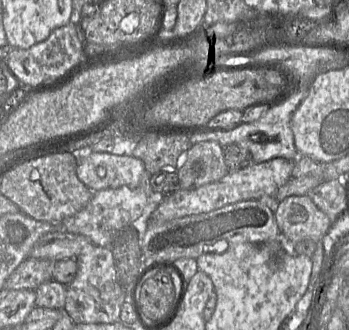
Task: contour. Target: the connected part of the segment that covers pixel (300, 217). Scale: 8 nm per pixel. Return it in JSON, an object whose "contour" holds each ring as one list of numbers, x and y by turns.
{"contour":[[307,195,289,196,279,202,274,211,281,237,290,243,298,242,302,239,312,239,320,241,328,232,333,220,330,219]]}

